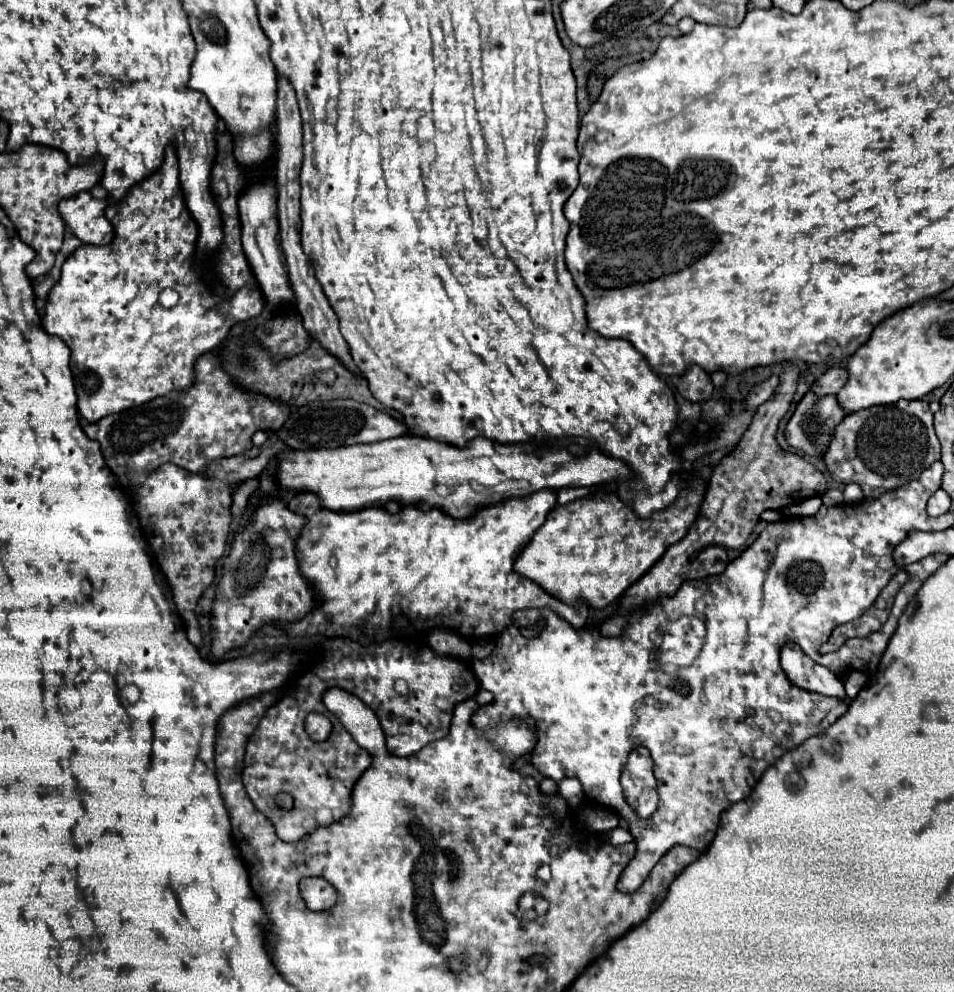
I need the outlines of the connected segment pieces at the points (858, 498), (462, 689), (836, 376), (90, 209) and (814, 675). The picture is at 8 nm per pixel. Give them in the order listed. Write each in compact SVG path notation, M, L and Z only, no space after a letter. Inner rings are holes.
M846 484L844 488L844 502L846 504L854 504L854 502L862 502L864 494L862 494L862 488L860 486L854 486L854 484Z
M350 638L324 640L324 654L318 654L318 652L312 654L312 670L302 672L302 676L296 678L296 686L292 686L288 692L284 692L284 696L278 700L278 704L274 704L274 708L270 708L266 712L266 716L260 720L256 732L250 736L250 742L246 748L246 768L242 774L246 792L248 792L250 800L254 802L254 806L272 822L278 838L284 842L296 842L304 834L314 832L316 828L328 826L328 824L336 822L338 818L346 816L350 810L350 802L352 802L352 786L362 776L362 772L372 764L370 752L366 752L362 746L358 746L354 742L354 738L348 734L348 730L342 726L342 722L332 712L326 710L326 706L322 702L322 694L332 686L338 686L338 688L358 696L366 706L370 706L374 710L374 714L378 716L382 730L386 734L386 746L396 756L412 756L426 744L444 738L450 730L454 706L458 702L474 698L480 690L480 684L474 676L470 660L434 654L434 650L430 646L426 646L424 642L418 642L414 638L394 638L394 640L376 642L370 646L362 646ZM310 712L320 712L334 724L330 738L322 744L310 740L304 730L304 718ZM278 792L288 792L294 798L294 808L290 812L280 810L274 804L274 798Z
M830 368L828 372L824 372L818 382L816 382L816 394L818 398L824 398L824 396L834 396L842 386L846 384L846 370L844 368Z
M90 192L60 202L64 222L84 244L110 244L114 240L114 228L104 216L104 208L106 200L96 200Z
M786 644L780 651L780 666L784 668L786 676L800 688L834 696L834 698L846 698L844 684L840 678L836 678L830 670L824 666L812 662L796 644Z

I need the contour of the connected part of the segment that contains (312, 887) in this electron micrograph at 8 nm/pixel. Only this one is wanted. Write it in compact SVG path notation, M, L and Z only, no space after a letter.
M304 878L300 882L300 896L310 910L328 910L336 902L336 890L322 878Z

